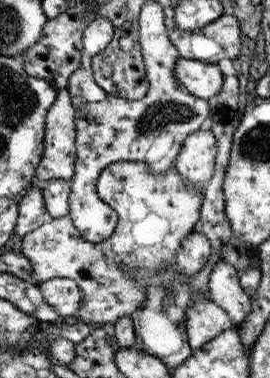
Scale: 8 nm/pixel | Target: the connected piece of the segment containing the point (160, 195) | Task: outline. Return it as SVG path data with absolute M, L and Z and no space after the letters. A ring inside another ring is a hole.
M121 161L111 163L109 166L106 166L100 177L97 181L97 191L98 195L101 196L102 200L106 202L109 209L112 209L116 213L117 217L117 225L115 230L112 232L112 235L103 242L94 243L94 241L90 241L86 239L81 231L78 231L77 227L74 227L74 222L58 218L51 219L46 222L40 229L33 231L26 235L23 241L23 252L26 254L26 257L30 259L32 265L34 265L34 277L36 277L36 282L41 285L45 281L52 279L54 277L66 277L68 279L73 279L78 283L78 286L81 287L82 296L84 296L84 301L82 301L82 305L80 305L80 309L74 313L74 315L68 315L76 318L77 323L84 323L86 325L98 325L101 323L110 323L116 324L120 317L130 317L134 311L138 311L138 309L142 309L142 305L144 305L144 301L146 301L146 286L144 284L140 284L132 274L124 274L124 267L128 267L130 271L138 271L138 269L146 269L146 271L158 271L162 265L166 265L166 263L174 262L176 254L180 251L180 247L182 247L182 241L188 237L188 233L192 233L194 231L194 225L199 222L201 219L201 207L202 207L202 199L204 199L204 191L200 193L198 187L196 186L188 186L188 184L184 184L184 178L180 175L180 172L176 170L176 166L172 165L166 172L158 172L158 174L152 174L150 172L150 168L148 168L148 164L146 162L140 161Z

